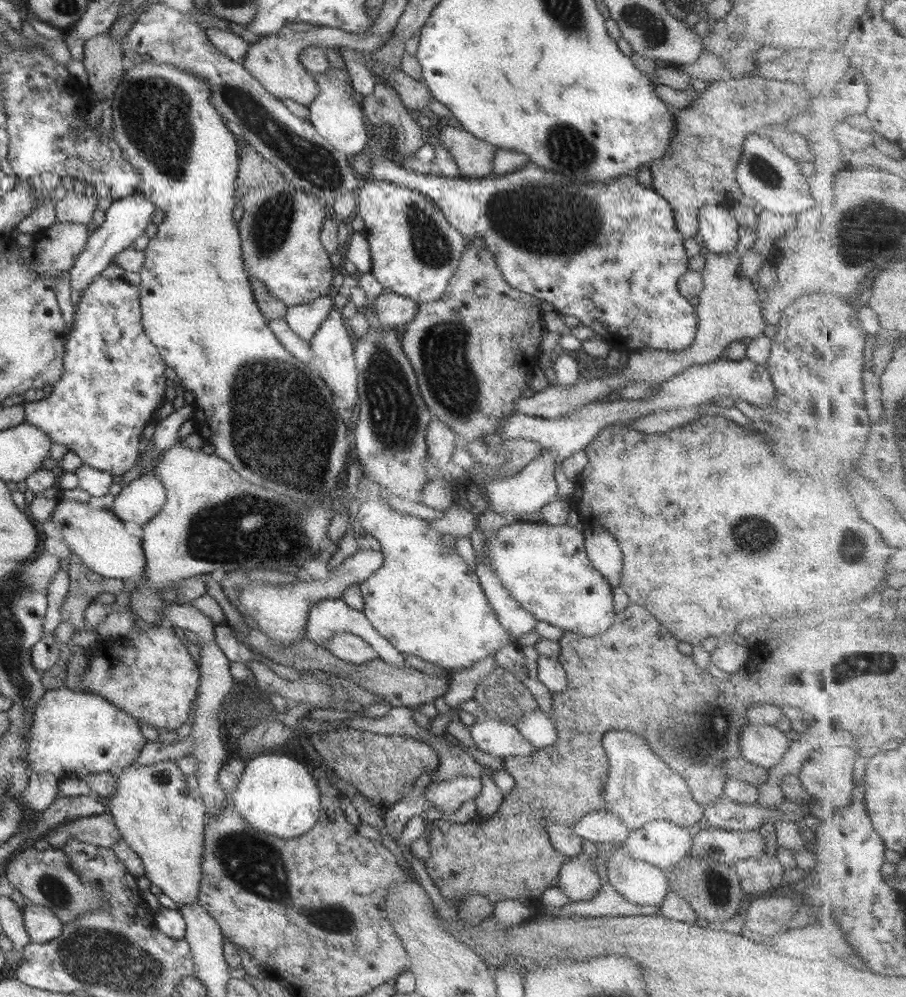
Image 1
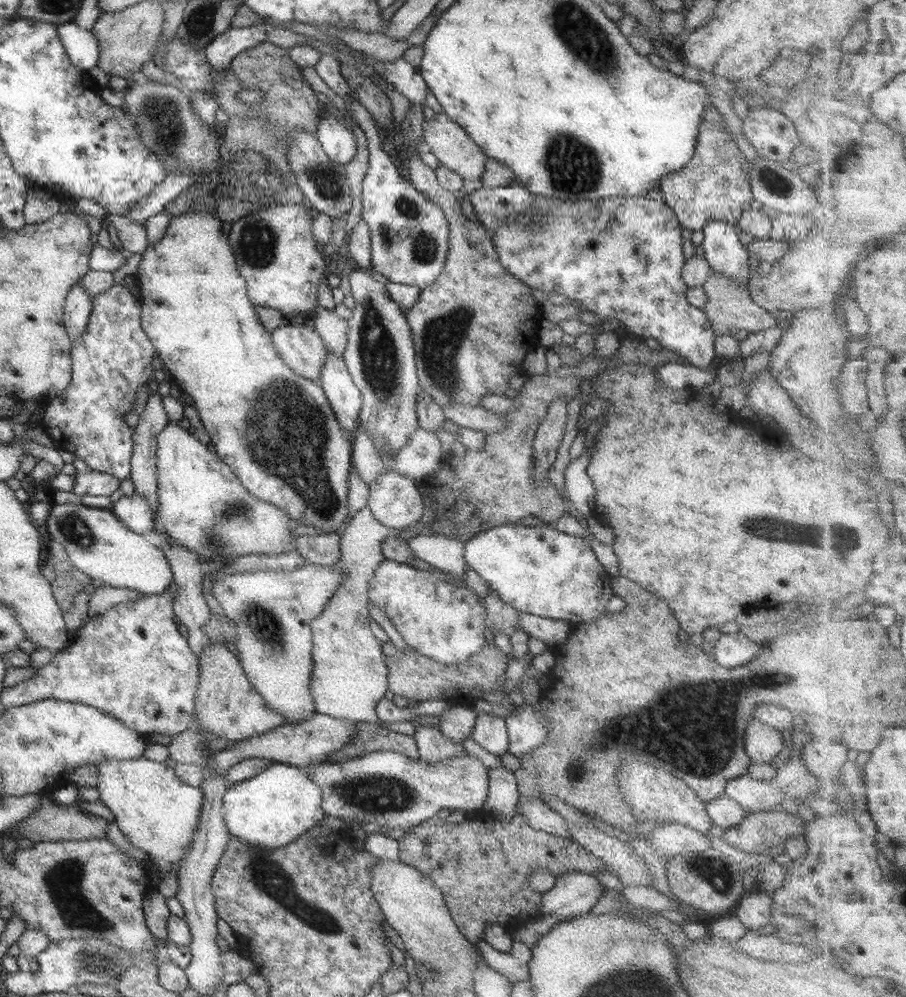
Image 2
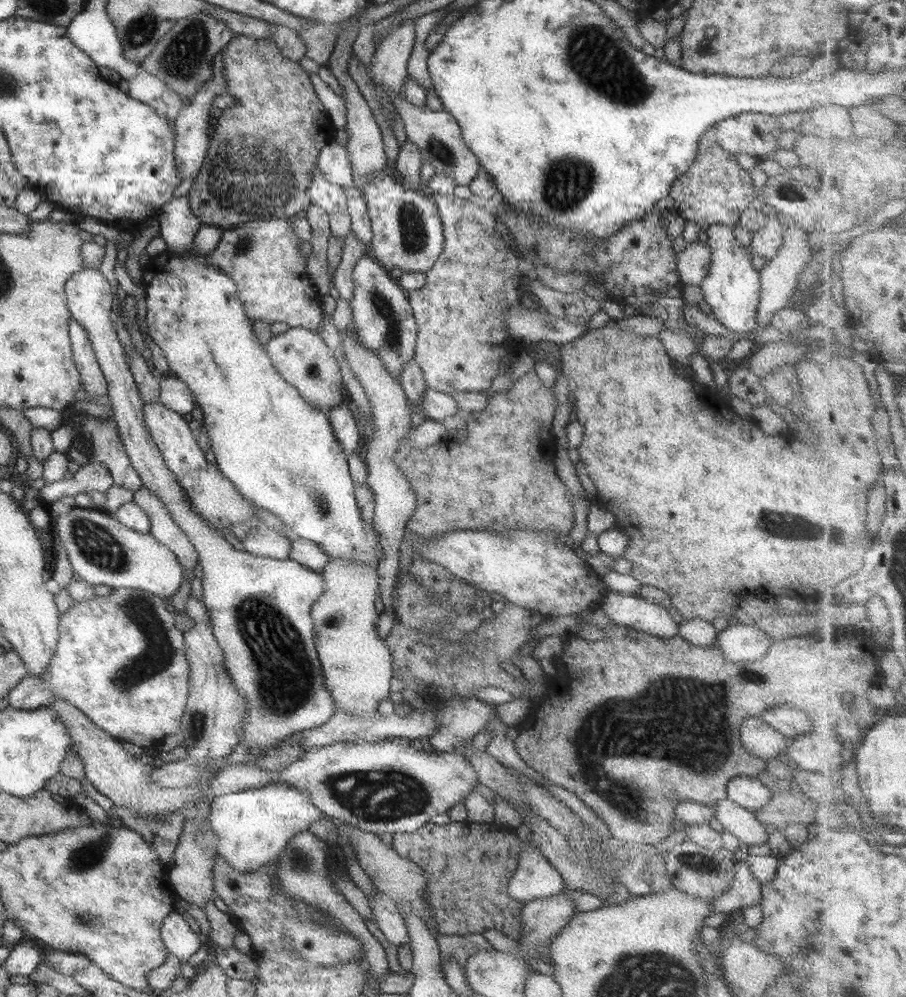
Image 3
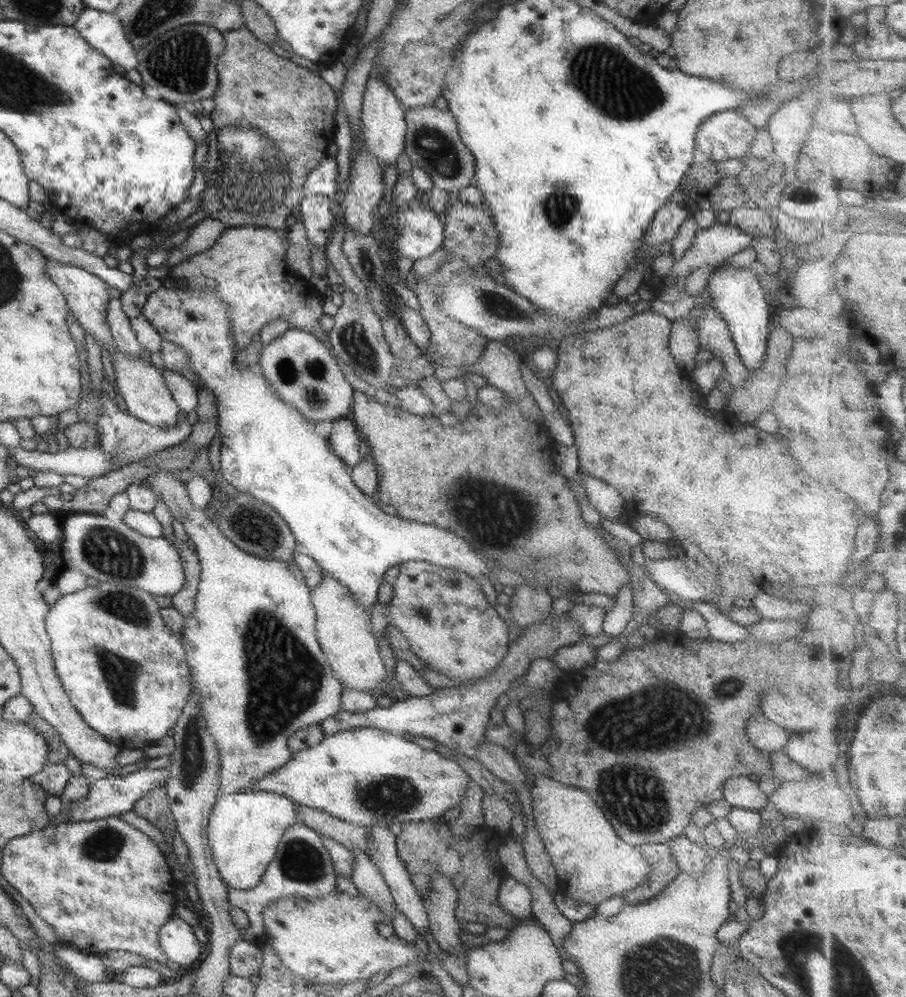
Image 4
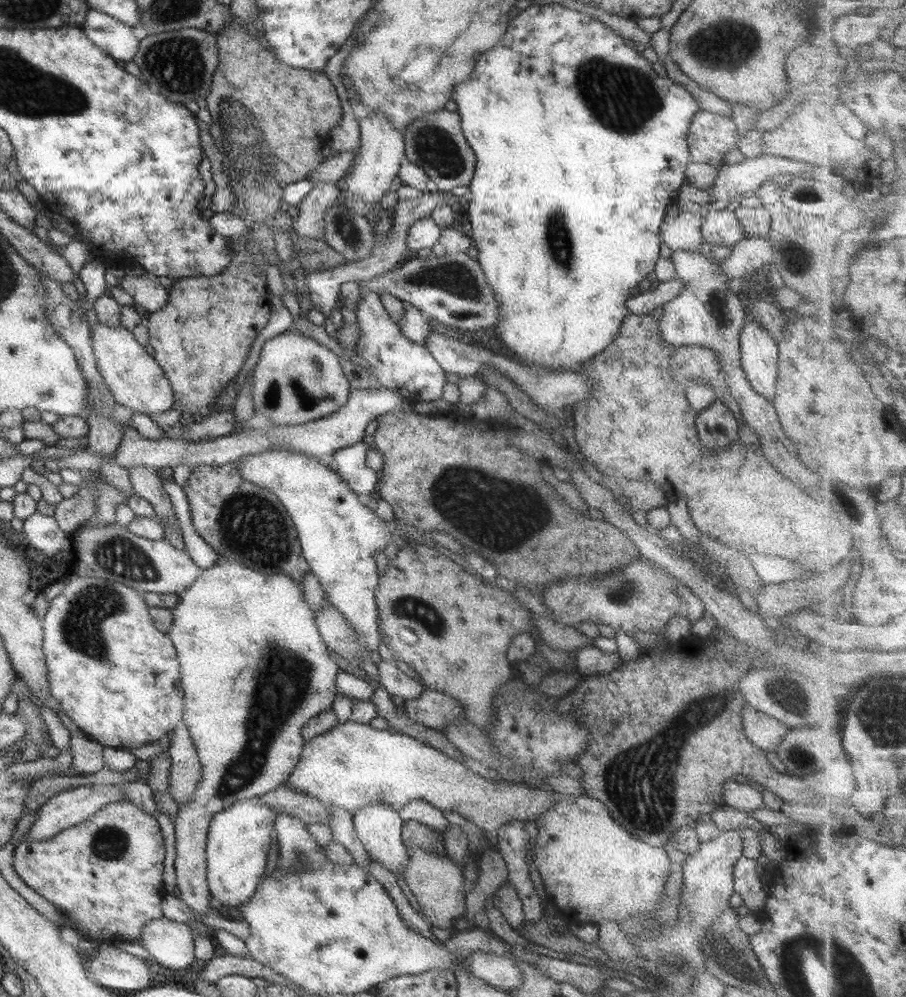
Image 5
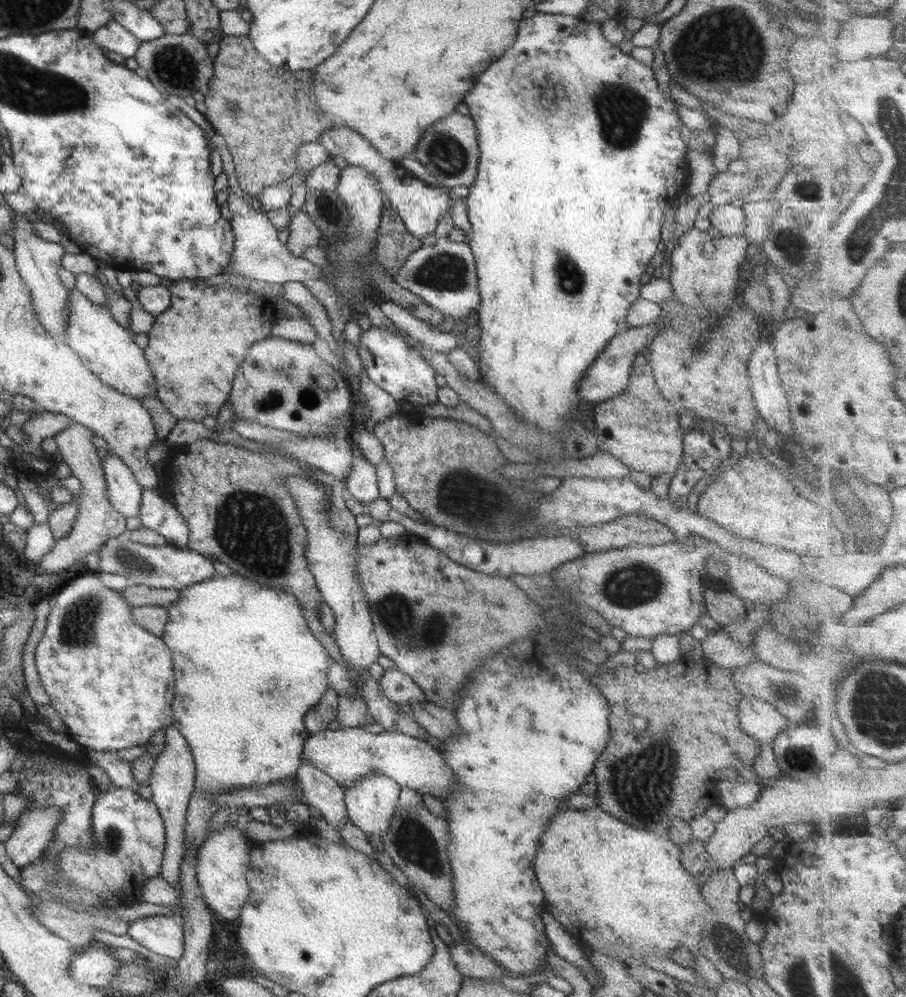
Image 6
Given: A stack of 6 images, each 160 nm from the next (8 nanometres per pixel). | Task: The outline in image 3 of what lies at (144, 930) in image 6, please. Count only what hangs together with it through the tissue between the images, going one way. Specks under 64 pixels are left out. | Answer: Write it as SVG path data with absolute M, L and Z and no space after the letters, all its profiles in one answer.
M175 910L163 919L160 937L168 954L176 956L182 964L201 946L197 933L191 931Z

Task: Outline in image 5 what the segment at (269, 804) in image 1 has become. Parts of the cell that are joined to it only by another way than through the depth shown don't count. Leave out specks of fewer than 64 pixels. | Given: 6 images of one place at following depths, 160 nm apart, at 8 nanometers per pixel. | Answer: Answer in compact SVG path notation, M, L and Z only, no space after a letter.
M243 799L229 808L217 811L207 826L205 860L206 883L211 898L222 909L232 911L234 906L247 902L253 896L261 874L265 871L267 850L274 832L274 820L279 812L259 800Z

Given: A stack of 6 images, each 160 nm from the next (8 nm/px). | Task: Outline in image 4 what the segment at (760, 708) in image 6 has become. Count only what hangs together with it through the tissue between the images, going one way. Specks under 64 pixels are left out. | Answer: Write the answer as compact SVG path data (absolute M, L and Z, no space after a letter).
M753 712L747 719L746 736L759 751L771 754L782 751L787 745L789 732L765 718L761 712Z

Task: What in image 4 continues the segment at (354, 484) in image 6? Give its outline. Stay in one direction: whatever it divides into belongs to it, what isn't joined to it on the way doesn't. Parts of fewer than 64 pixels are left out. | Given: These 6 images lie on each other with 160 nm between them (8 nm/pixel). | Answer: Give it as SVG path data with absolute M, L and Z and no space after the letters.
M339 417L332 420L332 427L327 437L332 453L351 466L359 462L360 438L355 434L356 429L349 417Z

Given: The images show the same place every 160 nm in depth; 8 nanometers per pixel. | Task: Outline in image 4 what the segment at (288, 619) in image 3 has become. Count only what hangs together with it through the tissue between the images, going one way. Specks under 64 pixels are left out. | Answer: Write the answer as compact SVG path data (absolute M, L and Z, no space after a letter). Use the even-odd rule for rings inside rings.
M45 258L45 274L47 278L60 291L65 299L66 306L71 311L71 316L79 323L84 332L91 335L91 338L99 345L105 346L108 354L111 355L116 350L116 344L112 339L109 326L107 326L107 302L109 294L107 286L97 276L77 268L77 266L63 265L59 262ZM153 471L149 473L144 480L149 483L149 488L158 496L158 499L167 506L167 510L171 513L172 518L176 518L181 524L181 528L191 540L197 560L200 566L200 575L198 580L197 592L194 598L194 609L190 614L184 617L185 626L181 631L182 645L186 654L186 663L188 664L190 674L190 686L198 696L198 707L202 710L205 726L209 736L213 738L213 746L217 750L217 762L219 763L219 791L217 796L225 794L239 794L245 791L253 791L252 782L263 775L269 774L271 770L281 768L283 764L291 758L288 740L291 735L297 733L305 726L317 725L326 718L333 716L339 709L339 697L341 694L341 683L335 678L333 671L327 664L325 657L322 655L321 649L316 639L314 631L314 608L310 601L310 588L307 586L301 571L294 563L286 563L278 560L265 560L256 556L247 554L245 551L239 550L232 542L229 542L225 535L209 522L208 514L200 508L195 508L189 500L186 485L181 483L173 473L165 471Z

